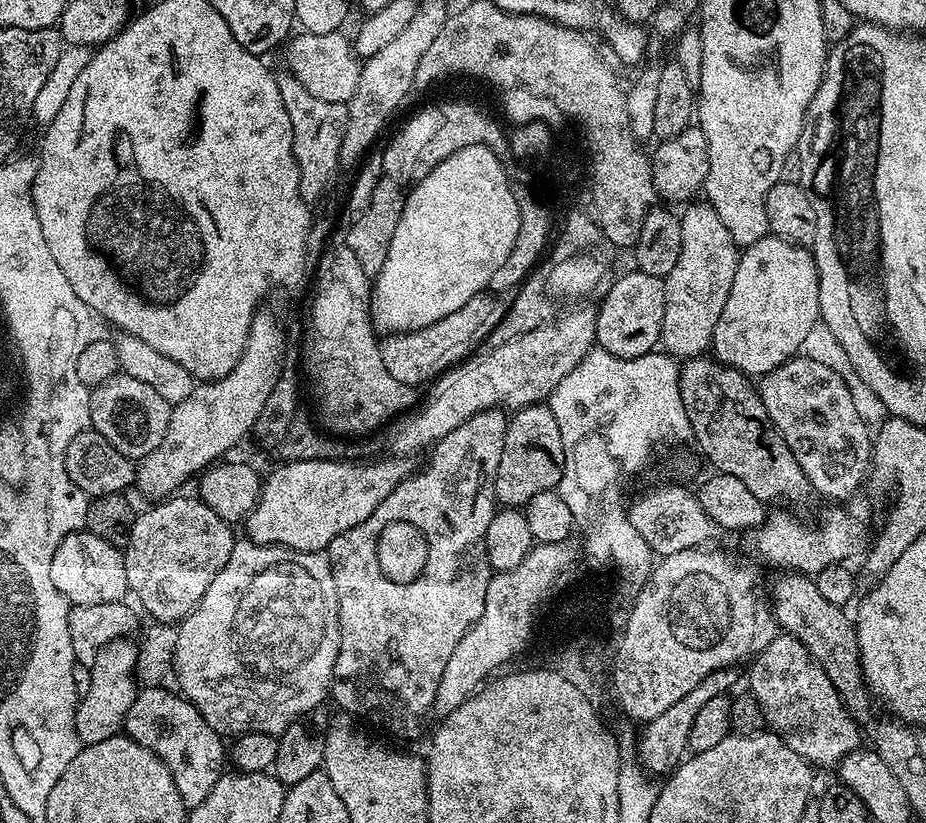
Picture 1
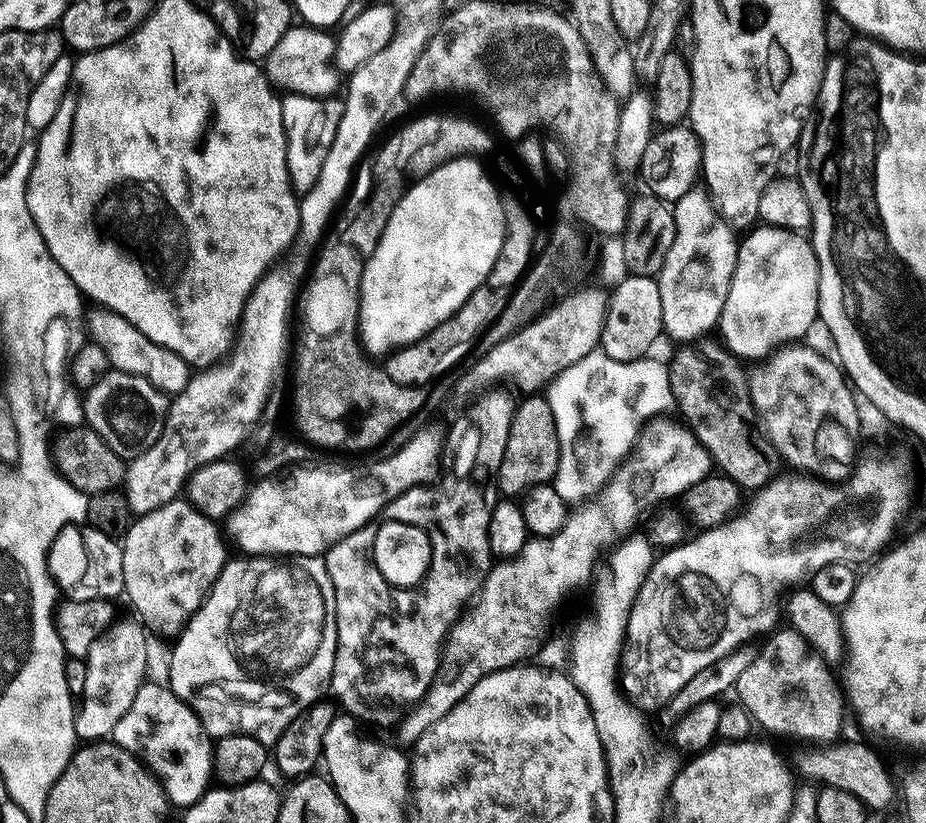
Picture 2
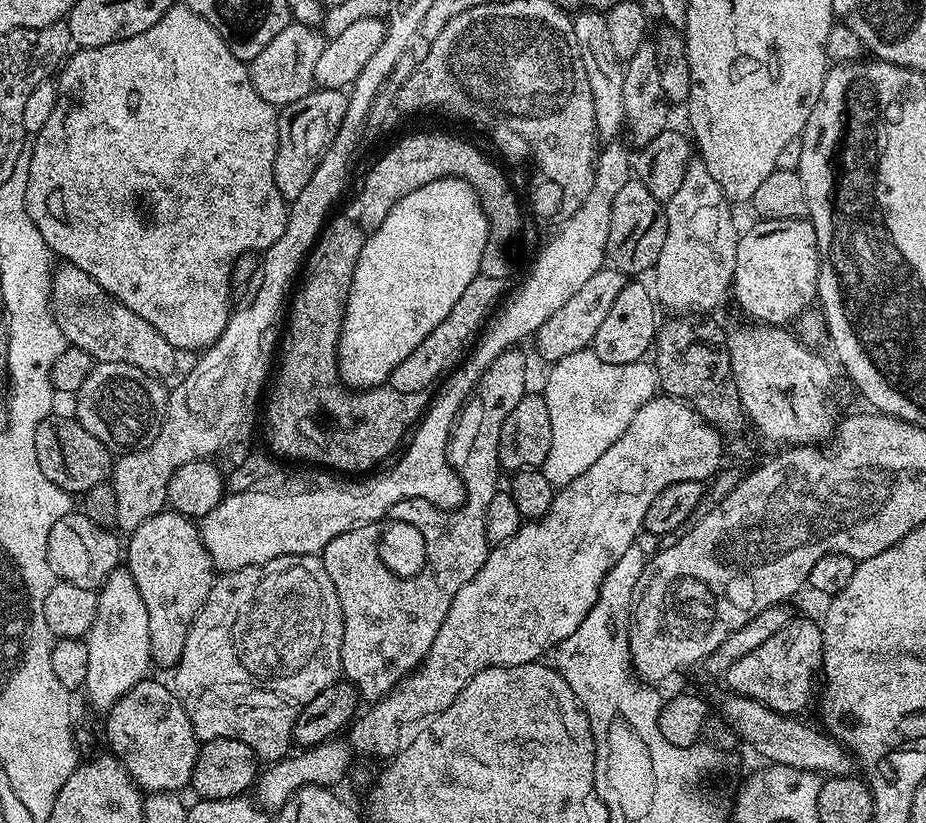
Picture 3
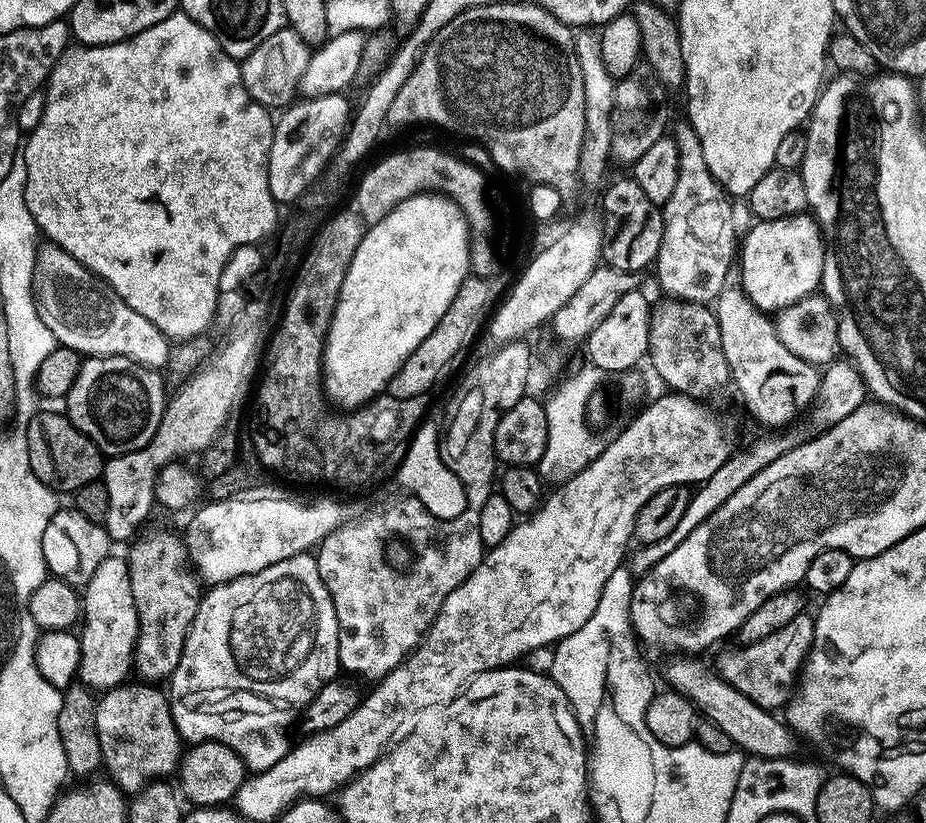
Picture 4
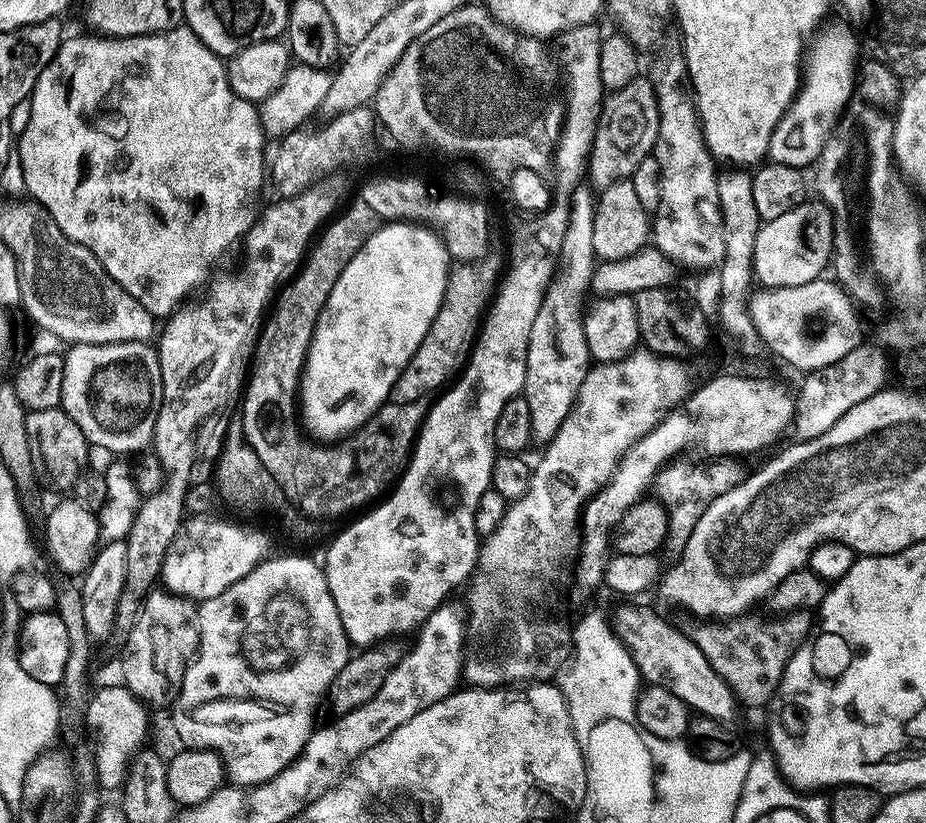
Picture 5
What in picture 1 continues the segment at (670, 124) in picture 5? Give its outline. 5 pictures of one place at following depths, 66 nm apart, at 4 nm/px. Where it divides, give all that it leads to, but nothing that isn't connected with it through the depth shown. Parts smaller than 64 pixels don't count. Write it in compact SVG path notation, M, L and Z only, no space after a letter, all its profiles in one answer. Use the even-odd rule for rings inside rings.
M689 203L685 207L689 208L679 213L682 242L676 251L678 262L674 262L670 274L663 277L666 306L662 344L676 358L696 358L709 351L722 306L726 306L730 286L734 286L738 259L738 249L730 230L726 230L726 222L718 218L711 204L696 203Z

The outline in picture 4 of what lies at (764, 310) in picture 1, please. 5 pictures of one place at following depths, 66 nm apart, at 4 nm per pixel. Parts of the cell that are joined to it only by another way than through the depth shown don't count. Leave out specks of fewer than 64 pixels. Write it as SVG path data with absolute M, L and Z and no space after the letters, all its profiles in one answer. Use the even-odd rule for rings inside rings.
M801 214L777 220L762 220L753 223L748 233L743 233L742 243L738 248L738 267L740 285L744 293L755 302L761 310L781 310L789 304L798 303L807 296L813 295L820 288L820 275L824 269L825 236L820 225L811 215Z

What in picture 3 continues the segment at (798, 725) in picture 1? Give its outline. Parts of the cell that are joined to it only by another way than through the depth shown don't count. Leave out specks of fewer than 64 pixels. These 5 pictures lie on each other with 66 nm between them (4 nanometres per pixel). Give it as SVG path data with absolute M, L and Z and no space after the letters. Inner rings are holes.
M792 618L782 630L766 639L762 646L750 650L730 666L726 681L733 693L762 702L775 712L800 714L812 700L812 687L817 687L818 673L822 668L824 638L819 623Z

